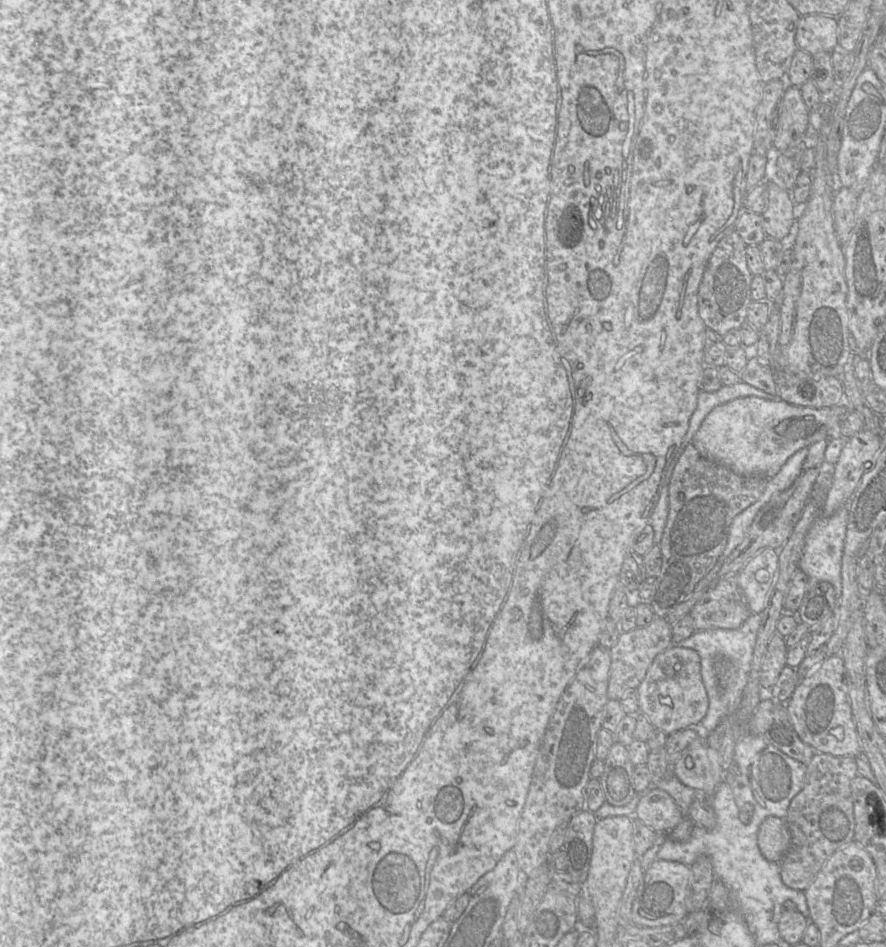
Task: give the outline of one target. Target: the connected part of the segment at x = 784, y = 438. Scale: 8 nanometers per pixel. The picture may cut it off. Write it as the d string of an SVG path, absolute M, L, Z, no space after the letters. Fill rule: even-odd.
M755 396L737 398L715 407L702 422L691 444L703 457L738 475L772 478L798 450L840 436L840 422L849 410L846 403L816 409L784 400L770 401Z

